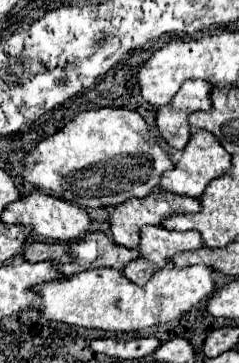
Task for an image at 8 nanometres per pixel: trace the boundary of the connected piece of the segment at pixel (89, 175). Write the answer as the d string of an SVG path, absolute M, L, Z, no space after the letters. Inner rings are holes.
M100 108L78 114L54 136L42 140L24 162L24 180L42 186L62 200L82 208L118 206L130 198L144 198L160 188L164 172L176 164L160 146L160 136L134 110Z

